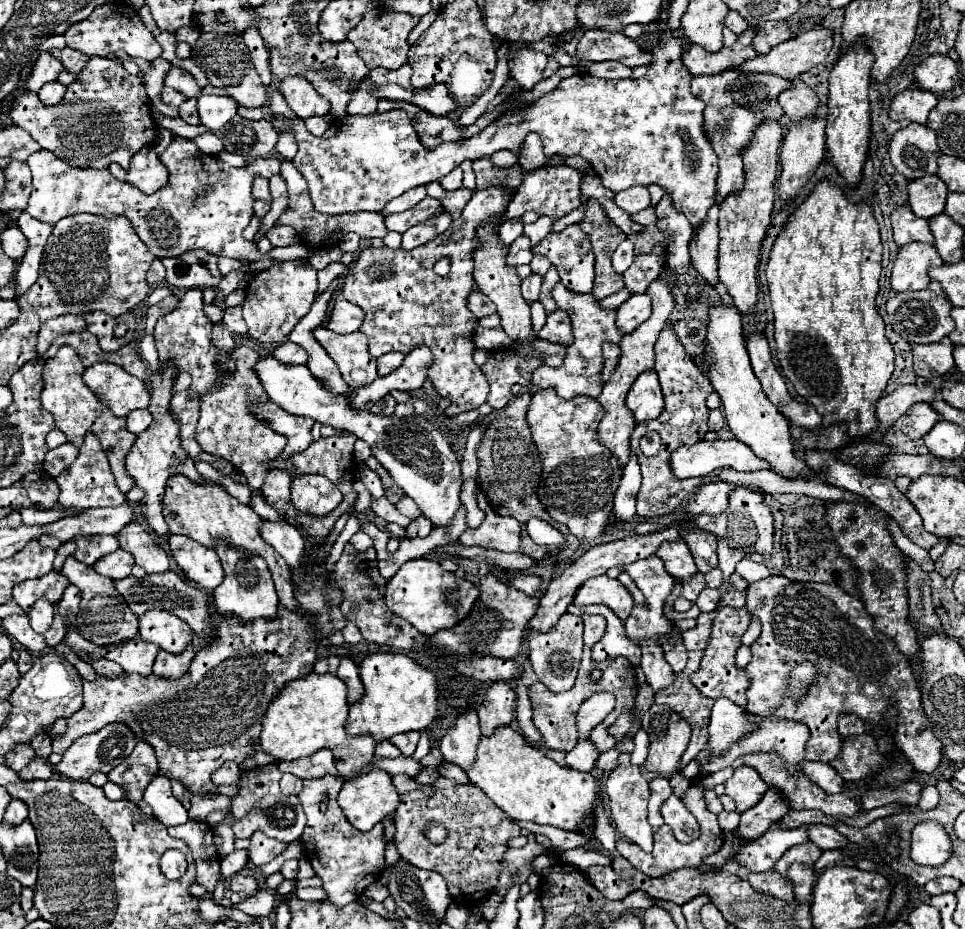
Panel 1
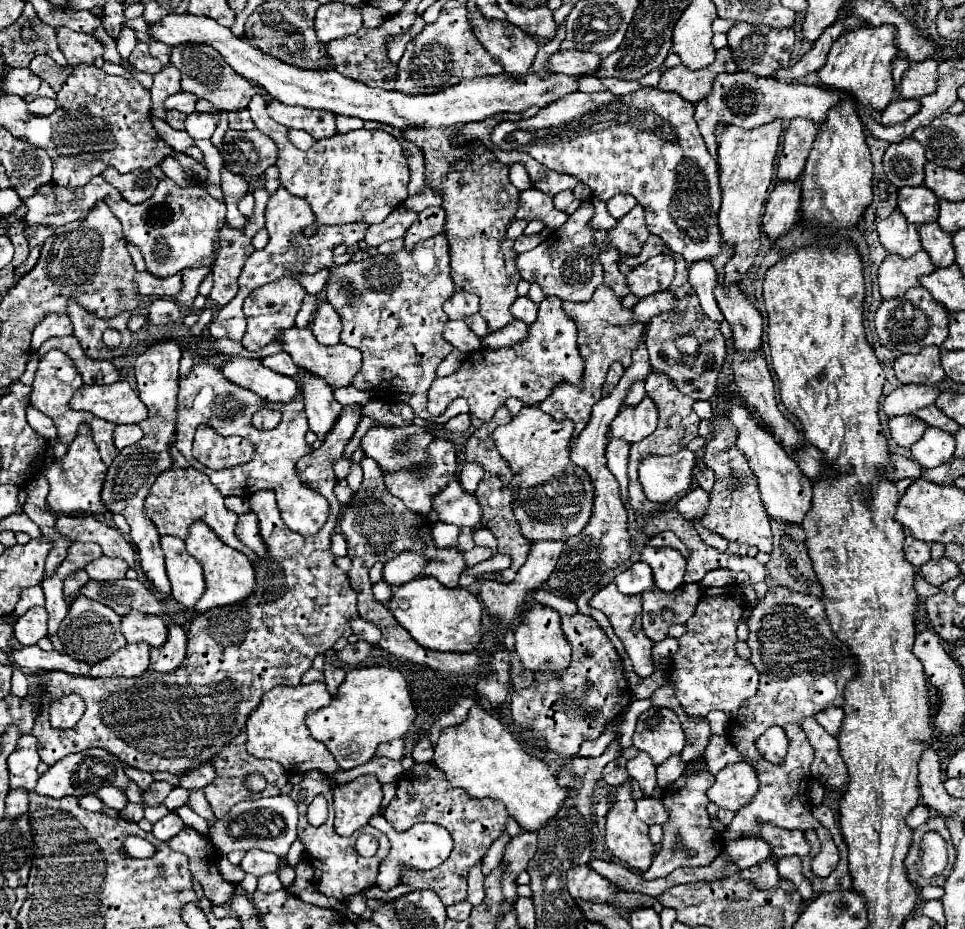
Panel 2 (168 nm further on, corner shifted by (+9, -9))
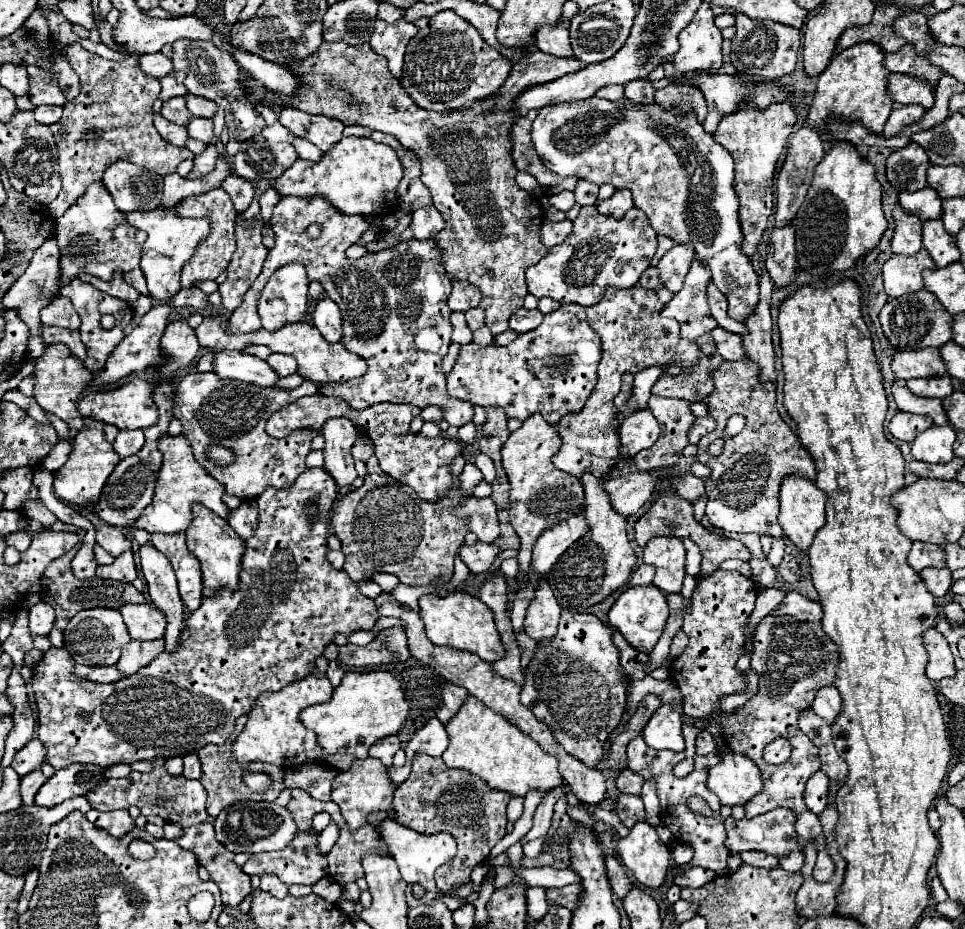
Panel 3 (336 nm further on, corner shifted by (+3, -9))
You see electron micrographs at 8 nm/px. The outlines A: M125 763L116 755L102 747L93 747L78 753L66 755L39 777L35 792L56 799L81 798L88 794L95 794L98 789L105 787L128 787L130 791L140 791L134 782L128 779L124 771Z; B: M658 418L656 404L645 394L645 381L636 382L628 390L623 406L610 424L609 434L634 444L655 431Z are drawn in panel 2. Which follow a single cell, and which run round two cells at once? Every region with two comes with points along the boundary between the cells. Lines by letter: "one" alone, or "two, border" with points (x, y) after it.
A: one
B: two, border (645, 394), (636, 404), (625, 404), (623, 406)

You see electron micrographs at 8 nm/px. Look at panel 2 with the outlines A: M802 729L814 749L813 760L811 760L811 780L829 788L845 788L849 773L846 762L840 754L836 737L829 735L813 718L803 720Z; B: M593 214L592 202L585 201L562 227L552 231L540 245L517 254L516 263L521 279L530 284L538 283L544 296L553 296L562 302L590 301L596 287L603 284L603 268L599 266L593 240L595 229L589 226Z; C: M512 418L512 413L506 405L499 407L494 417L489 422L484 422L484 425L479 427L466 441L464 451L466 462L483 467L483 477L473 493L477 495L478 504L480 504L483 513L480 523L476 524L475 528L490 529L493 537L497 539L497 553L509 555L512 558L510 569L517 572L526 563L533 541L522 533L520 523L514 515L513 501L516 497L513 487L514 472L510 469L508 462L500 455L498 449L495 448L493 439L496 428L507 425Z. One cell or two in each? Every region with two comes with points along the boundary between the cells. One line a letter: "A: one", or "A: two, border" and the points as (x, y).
A: one
B: one
C: one

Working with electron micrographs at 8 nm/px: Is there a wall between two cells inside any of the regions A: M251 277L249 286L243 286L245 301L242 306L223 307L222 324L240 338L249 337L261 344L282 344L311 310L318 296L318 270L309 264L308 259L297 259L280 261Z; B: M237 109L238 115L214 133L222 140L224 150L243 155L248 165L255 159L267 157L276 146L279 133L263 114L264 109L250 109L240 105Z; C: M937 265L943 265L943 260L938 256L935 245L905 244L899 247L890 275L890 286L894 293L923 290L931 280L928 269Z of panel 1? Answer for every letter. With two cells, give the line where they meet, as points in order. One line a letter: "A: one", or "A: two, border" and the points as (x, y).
A: two, border (242, 306), (241, 313), (248, 336)
B: two, border (238, 115), (246, 119), (255, 120), (265, 117)
C: one

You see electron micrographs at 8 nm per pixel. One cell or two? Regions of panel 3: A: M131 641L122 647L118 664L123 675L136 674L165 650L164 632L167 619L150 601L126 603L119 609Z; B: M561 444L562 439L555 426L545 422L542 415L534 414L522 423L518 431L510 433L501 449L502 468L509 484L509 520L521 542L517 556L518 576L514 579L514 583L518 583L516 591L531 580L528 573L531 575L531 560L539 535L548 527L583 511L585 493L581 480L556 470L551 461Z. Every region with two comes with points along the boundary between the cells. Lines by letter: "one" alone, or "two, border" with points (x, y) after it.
A: two, border (162, 636), (150, 640), (131, 640)
B: one

